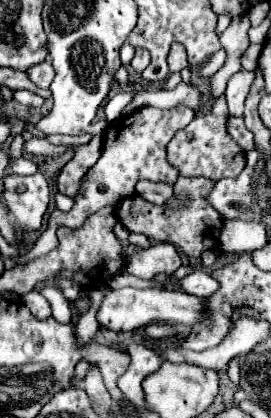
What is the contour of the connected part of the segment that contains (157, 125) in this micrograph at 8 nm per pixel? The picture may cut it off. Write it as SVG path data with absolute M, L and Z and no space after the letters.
M140 107L140 109L132 111L128 117L124 115L124 117L116 119L112 125L108 125L108 129L104 131L102 155L96 161L96 165L90 169L90 173L86 173L86 177L82 181L82 191L76 197L72 211L62 213L56 209L50 215L48 229L40 235L40 239L28 253L20 255L20 263L28 263L30 259L36 259L36 257L52 251L56 247L56 229L60 225L66 225L70 229L84 225L84 221L90 215L94 215L98 209L102 209L106 205L116 205L122 197L132 195L134 187L140 179L174 185L178 179L178 171L170 169L170 163L166 161L166 145L174 137L174 133L184 129L190 121L192 121L192 111L186 107L178 107L172 111L164 111L164 109L156 109L156 107Z

